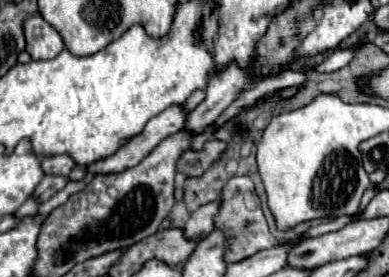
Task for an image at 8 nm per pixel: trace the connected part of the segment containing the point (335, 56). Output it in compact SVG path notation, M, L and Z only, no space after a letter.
M356 45L346 49L338 48L331 54L331 56L325 59L321 64L317 65L315 70L319 73L330 73L341 69L342 67L348 65L354 58L354 54L356 52L355 48Z

